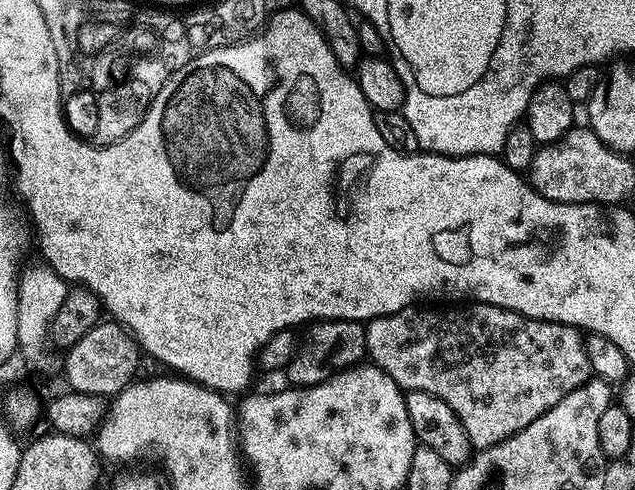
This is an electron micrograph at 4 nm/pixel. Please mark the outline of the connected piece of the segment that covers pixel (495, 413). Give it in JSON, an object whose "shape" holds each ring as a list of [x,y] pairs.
{"shape":[[[484,302],[456,306],[456,310],[426,310],[426,305],[416,304],[371,319],[365,326],[367,354],[374,365],[393,376],[404,392],[420,390],[445,400],[457,412],[472,447],[486,448],[504,442],[592,377],[585,338],[576,327],[530,318]]]}

